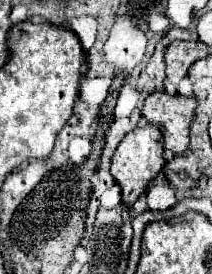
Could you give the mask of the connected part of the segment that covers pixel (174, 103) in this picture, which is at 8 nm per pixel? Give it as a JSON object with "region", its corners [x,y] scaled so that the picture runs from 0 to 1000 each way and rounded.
{"region":[[[726,332],[689,354],[670,420],[698,434],[698,449],[745,456],[764,471],[783,544],[821,558],[868,558],[887,544],[887,493],[915,398],[925,398],[915,354]]]}

